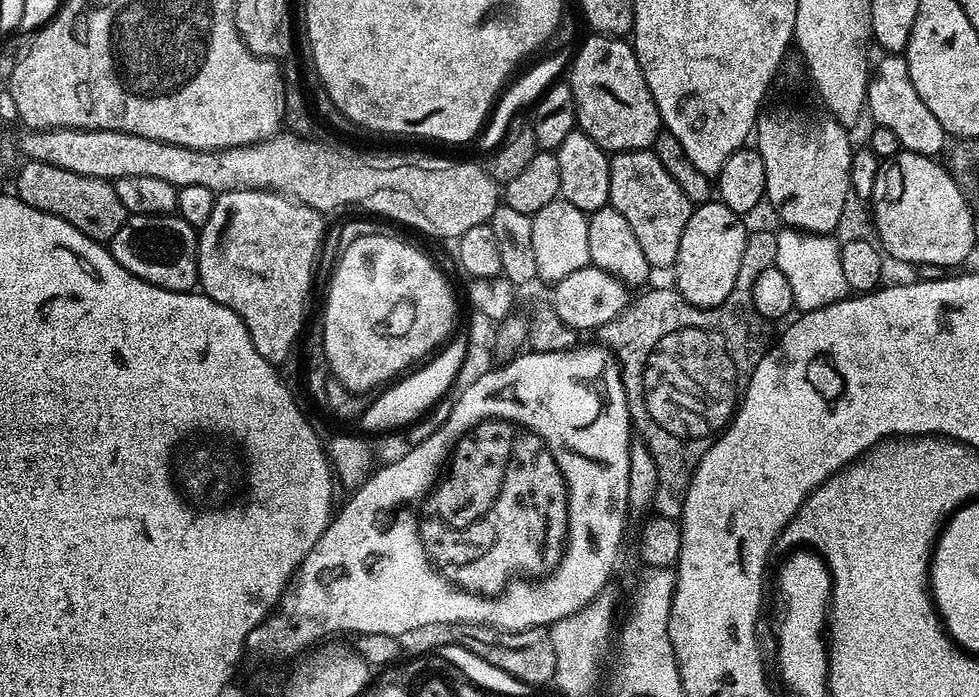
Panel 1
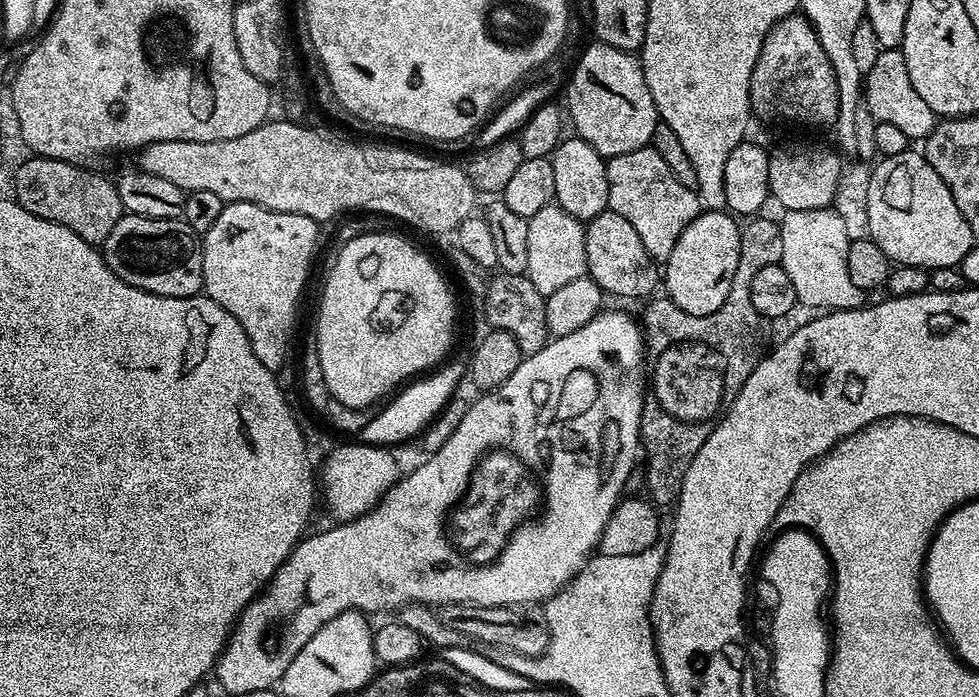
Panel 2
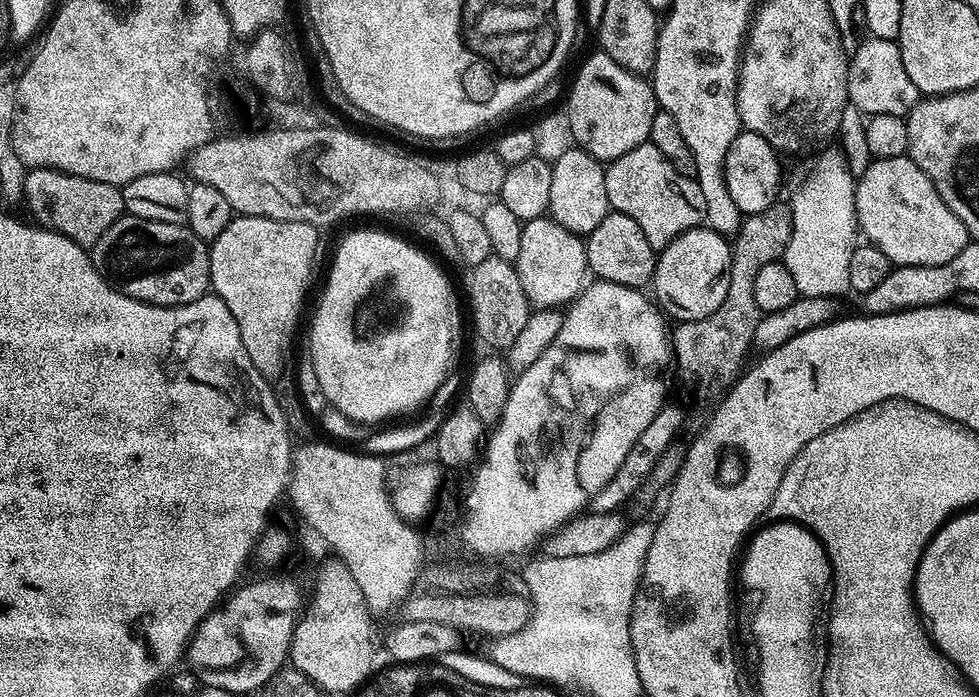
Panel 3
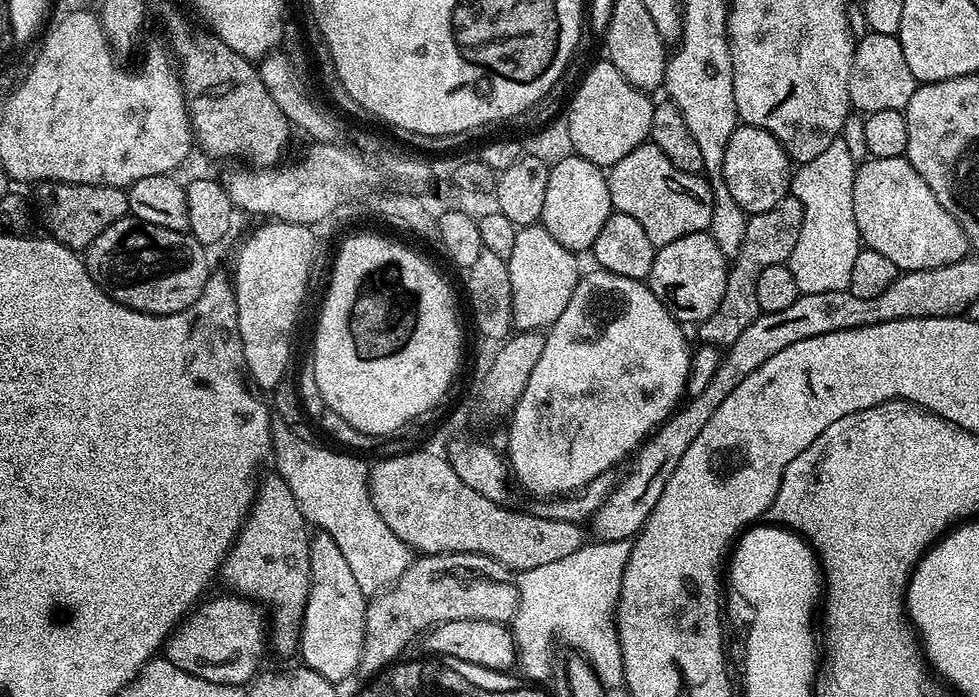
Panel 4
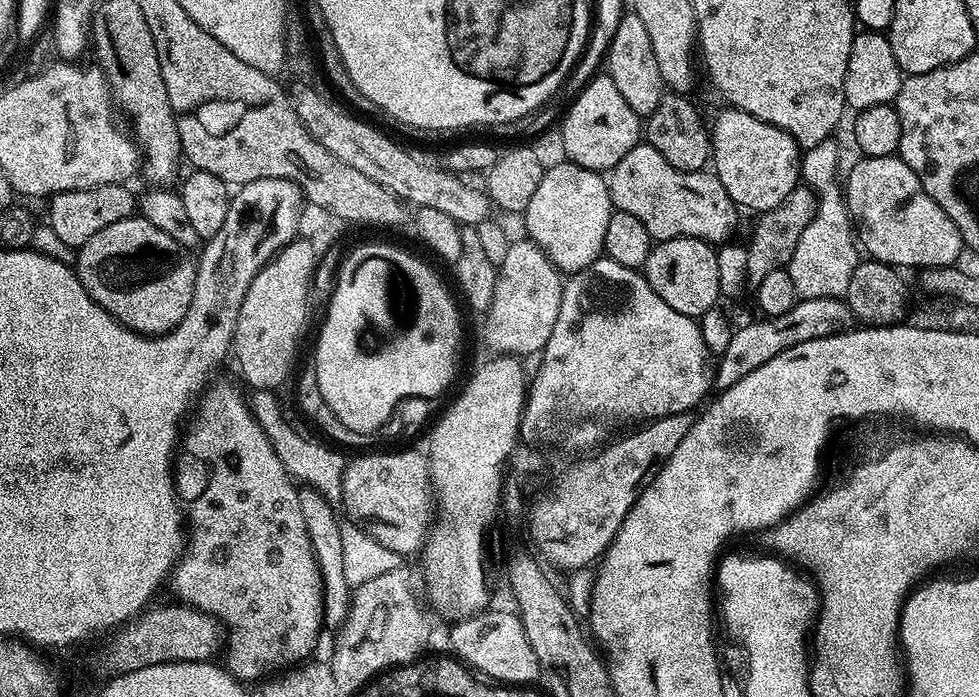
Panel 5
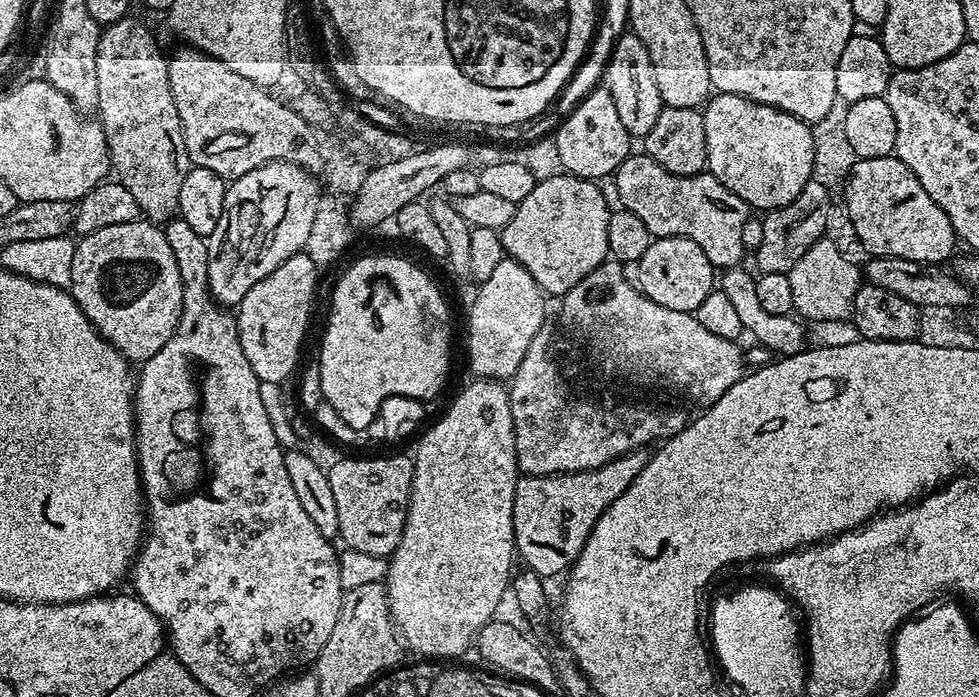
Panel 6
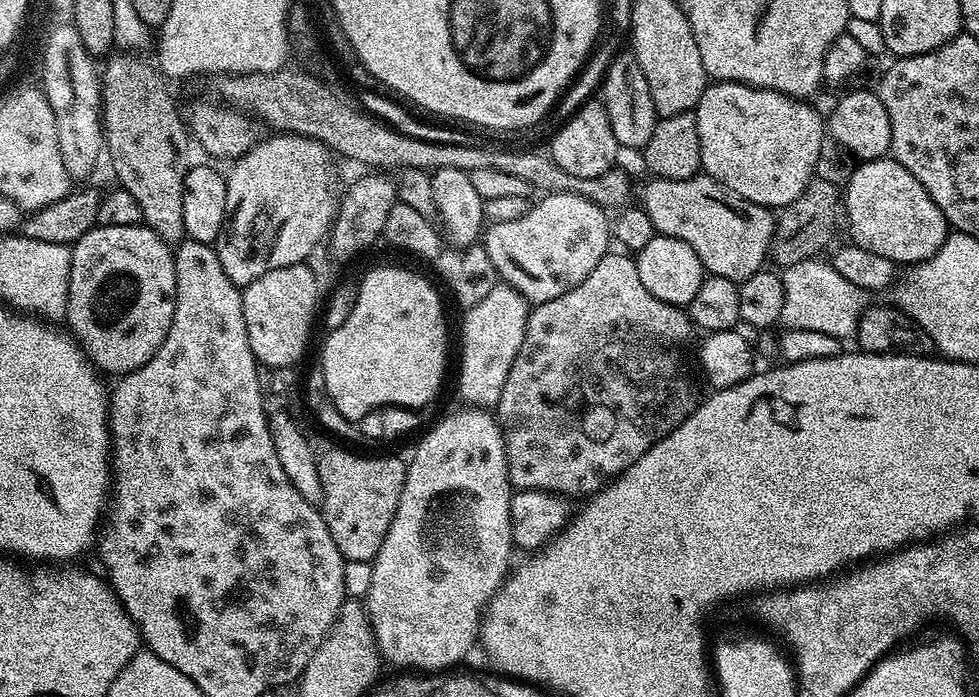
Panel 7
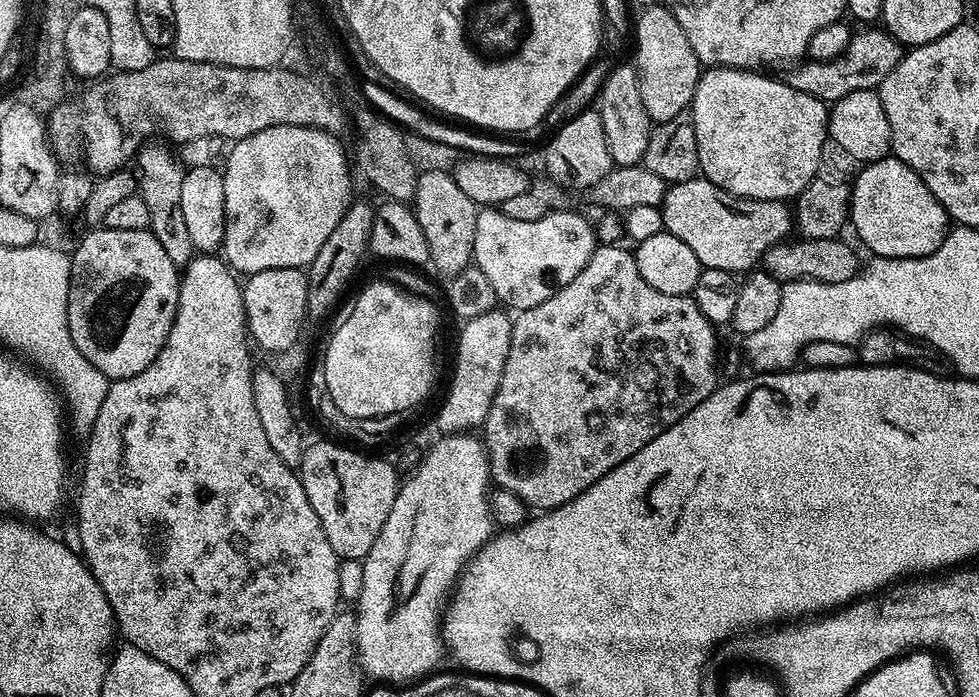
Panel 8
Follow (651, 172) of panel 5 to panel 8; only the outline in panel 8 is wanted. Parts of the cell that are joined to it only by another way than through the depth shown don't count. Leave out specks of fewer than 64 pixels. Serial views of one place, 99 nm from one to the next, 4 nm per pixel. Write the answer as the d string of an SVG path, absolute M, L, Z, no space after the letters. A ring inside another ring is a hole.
M703 178L673 184L662 205L664 231L682 238L704 268L744 274L755 269L775 244L789 239L794 212L783 200L748 200Z

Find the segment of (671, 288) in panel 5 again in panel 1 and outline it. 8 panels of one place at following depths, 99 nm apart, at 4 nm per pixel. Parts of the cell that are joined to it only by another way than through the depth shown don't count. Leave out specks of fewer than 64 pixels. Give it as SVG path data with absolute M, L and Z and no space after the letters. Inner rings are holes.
M713 198L706 204L697 204L690 214L690 222L686 222L686 230L682 230L682 242L678 242L678 258L674 265L676 281L674 287L686 298L688 304L695 308L713 308L722 302L734 290L734 282L738 278L738 266L742 266L742 250L746 250L748 230L741 220L741 213L730 210L730 206Z

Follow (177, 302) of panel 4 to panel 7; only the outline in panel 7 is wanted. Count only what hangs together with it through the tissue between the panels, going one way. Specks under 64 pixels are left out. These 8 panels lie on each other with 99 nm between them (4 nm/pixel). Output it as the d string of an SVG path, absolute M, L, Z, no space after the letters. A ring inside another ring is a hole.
M139 223L134 226L106 226L105 228L94 226L78 243L71 245L71 250L72 265L68 279L68 310L66 313L67 331L71 333L76 343L83 348L88 359L101 373L127 374L138 370L146 362L150 362L150 358L154 358L154 354L160 349L162 342L166 342L166 334L170 330L170 322L174 318L174 310L176 309L176 261L173 249L154 230L145 227L143 223Z

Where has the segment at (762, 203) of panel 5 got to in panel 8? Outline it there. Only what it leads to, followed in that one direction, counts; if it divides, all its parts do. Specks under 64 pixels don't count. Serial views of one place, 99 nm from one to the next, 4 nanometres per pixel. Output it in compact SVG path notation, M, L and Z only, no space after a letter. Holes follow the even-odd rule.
M708 68L701 71L700 81L696 87L690 109L692 125L698 138L698 162L703 179L714 182L718 187L726 189L727 192L733 192L735 196L744 196L748 200L783 200L788 202L799 196L810 181L817 179L819 159L826 146L826 141L829 139L828 113L830 108L825 101L814 98L810 94L802 94L802 90L794 90L783 79L775 80L772 76L763 76L764 74L760 70L745 70L743 68Z

